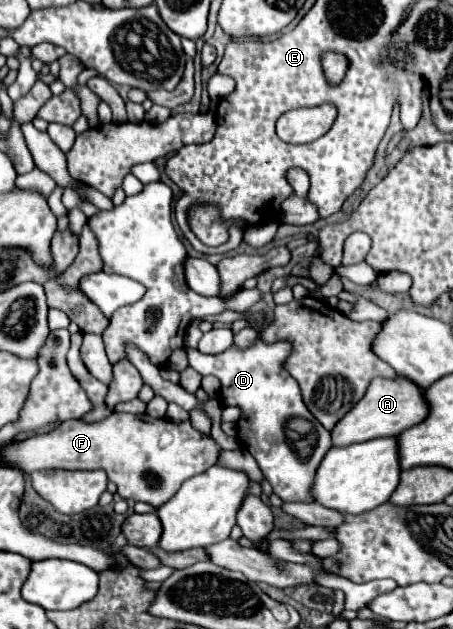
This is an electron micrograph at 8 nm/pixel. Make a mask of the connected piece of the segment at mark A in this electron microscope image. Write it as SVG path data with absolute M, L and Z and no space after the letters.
M398 377L394 381L390 379L374 379L370 383L366 395L356 403L356 407L342 417L334 429L330 431L332 445L334 447L346 447L352 443L364 443L372 439L384 439L384 437L398 437L408 427L414 427L422 423L428 415L428 405L422 397L422 389L414 385L412 381Z

